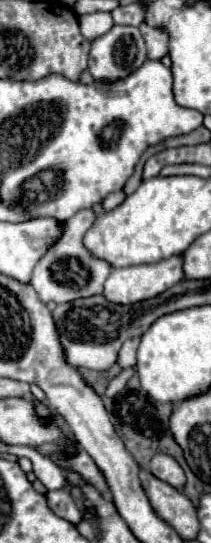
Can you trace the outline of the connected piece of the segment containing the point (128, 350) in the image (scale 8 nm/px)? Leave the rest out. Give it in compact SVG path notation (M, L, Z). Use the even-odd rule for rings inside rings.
M140 337L128 339L128 341L122 345L122 349L120 349L120 353L118 353L118 365L120 365L122 369L128 369L128 367L134 367L134 365L136 365L138 345L140 345Z

